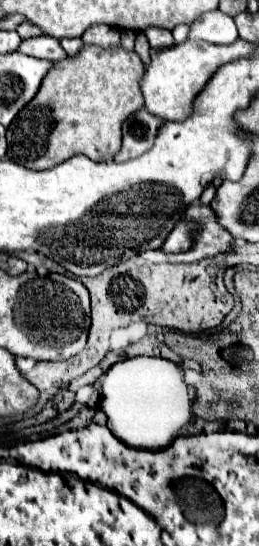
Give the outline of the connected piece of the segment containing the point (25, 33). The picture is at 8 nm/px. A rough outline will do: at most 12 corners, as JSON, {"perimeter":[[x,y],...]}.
{"perimeter":[[24,21],[16,31],[22,39],[40,37],[42,31],[34,23]]}

